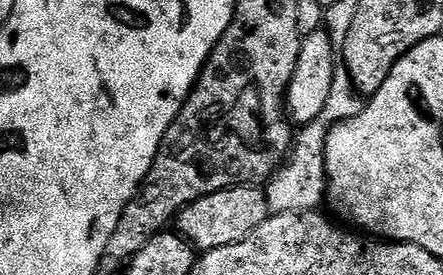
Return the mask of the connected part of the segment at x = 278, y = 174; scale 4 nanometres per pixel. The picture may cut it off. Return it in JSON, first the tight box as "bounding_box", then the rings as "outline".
{"bounding_box":[263,70,363,216],"outline":[[[338,70],[331,82],[331,98],[327,98],[327,106],[317,120],[304,125],[296,133],[289,159],[273,173],[271,179],[264,185],[263,191],[267,198],[267,206],[274,216],[279,214],[299,214],[300,212],[316,212],[327,200],[329,179],[325,165],[325,143],[329,130],[339,122],[355,118],[361,113],[363,97],[357,87],[351,82],[348,72]]]}

